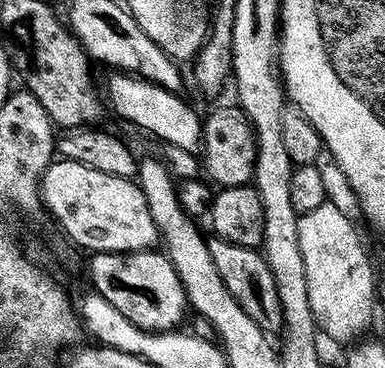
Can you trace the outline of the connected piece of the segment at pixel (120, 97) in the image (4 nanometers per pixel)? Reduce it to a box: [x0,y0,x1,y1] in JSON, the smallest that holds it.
[105,71,203,154]

